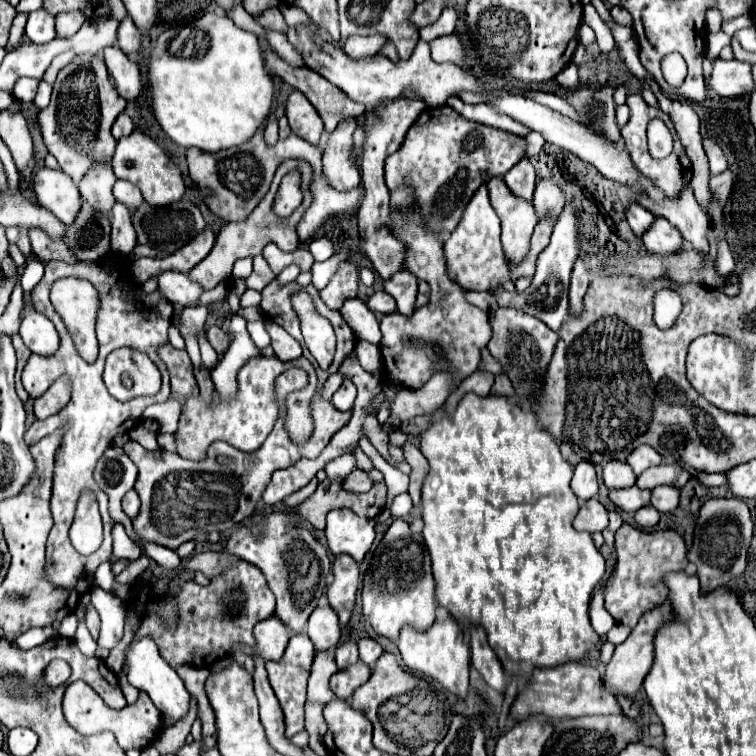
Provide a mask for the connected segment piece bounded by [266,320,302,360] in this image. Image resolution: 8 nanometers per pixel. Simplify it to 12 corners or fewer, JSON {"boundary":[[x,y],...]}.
{"boundary":[[266,320],[280,360],[294,360],[302,348],[280,324]]}

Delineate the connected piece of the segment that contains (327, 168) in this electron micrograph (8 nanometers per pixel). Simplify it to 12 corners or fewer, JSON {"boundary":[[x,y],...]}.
{"boundary":[[342,120],[330,134],[322,164],[334,190],[360,186],[350,162],[356,120]]}

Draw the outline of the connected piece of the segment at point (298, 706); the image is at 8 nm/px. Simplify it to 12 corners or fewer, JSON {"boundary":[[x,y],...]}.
{"boundary":[[290,638],[266,670],[284,712],[286,736],[304,730],[306,684],[314,646]]}

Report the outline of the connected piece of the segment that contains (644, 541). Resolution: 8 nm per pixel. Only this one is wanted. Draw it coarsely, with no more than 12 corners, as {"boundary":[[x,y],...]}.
{"boundary":[[676,530],[616,532],[604,608],[634,628],[688,566]]}

